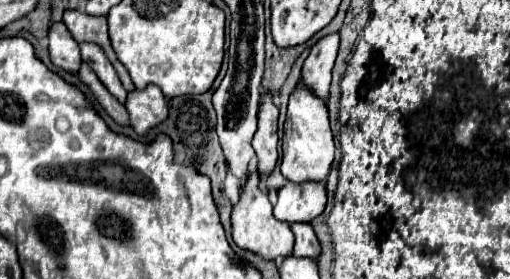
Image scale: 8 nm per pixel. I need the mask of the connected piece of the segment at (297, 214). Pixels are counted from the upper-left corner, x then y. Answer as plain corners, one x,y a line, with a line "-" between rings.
292,183
278,191
278,203
274,207
274,217
288,225
310,223
326,207
326,185
324,183

